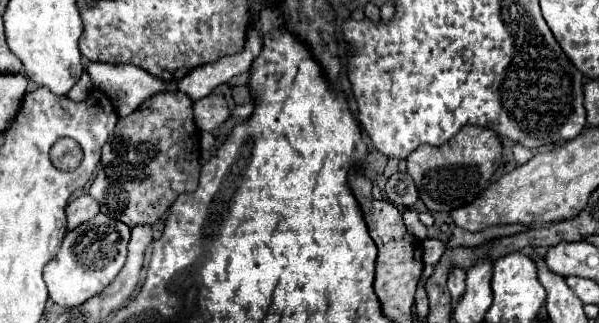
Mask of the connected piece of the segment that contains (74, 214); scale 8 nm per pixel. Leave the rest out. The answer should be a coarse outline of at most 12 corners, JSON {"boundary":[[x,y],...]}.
{"boundary":[[89,194],[67,206],[67,230],[95,218],[99,204]]}

